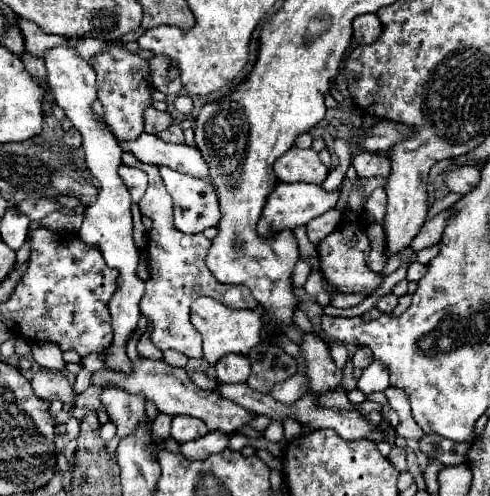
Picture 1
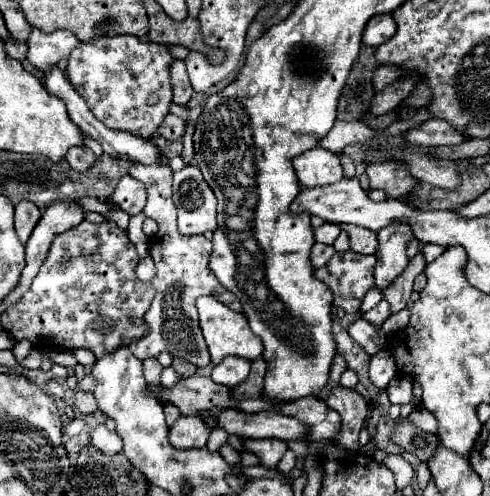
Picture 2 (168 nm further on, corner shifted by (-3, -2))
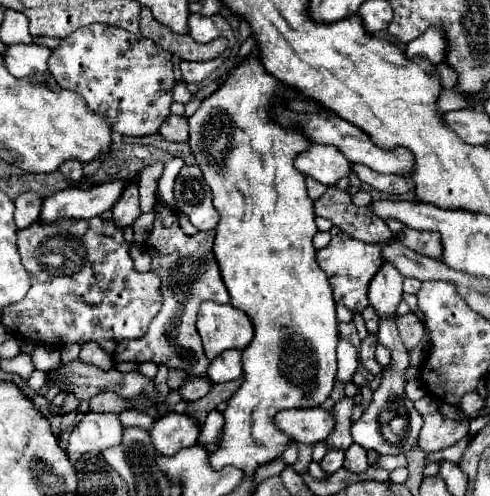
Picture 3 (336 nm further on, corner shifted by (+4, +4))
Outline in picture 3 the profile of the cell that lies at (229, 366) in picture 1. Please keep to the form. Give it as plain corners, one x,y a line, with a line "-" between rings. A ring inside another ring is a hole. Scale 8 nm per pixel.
226,350
218,358
210,362
208,368
208,378
218,384
218,382
232,382
242,376
242,352
240,350

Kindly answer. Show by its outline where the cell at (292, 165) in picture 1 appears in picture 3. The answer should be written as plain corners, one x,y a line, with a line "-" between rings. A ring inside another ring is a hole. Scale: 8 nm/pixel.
310,144
310,148
296,158
296,168
302,174
310,174
326,186
334,186
340,178
348,176
350,166
352,164
340,154
340,150
324,144

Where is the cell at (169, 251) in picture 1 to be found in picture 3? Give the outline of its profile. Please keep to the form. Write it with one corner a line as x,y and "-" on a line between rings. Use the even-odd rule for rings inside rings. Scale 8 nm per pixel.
158,200
154,230
146,240
152,256
152,272
162,278
164,286
164,304
156,318
150,322
146,336
138,340
124,340
116,346
112,358
114,362
154,362
156,366
164,364
168,368
180,368
190,376
206,376
206,366
210,360
204,356
202,340
196,332
196,316
202,302
212,300
228,304
230,296
222,282
216,256
212,254
214,232
196,232
192,236
184,234
178,224
178,214
172,212
162,200

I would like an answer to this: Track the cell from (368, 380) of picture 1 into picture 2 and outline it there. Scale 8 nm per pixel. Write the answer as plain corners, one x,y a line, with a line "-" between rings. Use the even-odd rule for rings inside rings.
387,350
377,352
371,358
371,366
369,366
369,380
375,384
375,388
379,390
387,390
391,378
395,376
397,368
395,368
395,360

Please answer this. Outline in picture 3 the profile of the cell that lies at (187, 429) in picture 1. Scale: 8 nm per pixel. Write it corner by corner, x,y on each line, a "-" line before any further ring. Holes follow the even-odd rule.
170,412
170,414
160,416
160,420
150,430
150,438
160,454
172,456
172,454
180,452
182,448
196,444
198,436
200,436
200,430
196,430
196,428
198,426
194,424
194,420
190,416

